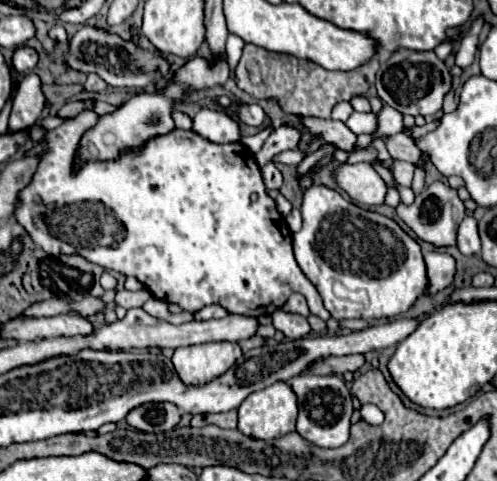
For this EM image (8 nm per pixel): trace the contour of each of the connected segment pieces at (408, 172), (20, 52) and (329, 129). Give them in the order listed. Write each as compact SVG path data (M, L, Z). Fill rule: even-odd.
M397 160L395 166L393 166L393 176L395 176L395 180L401 186L411 186L411 182L413 182L413 170L415 170L415 166L411 162Z
M23 46L23 48L17 48L17 52L13 54L13 68L17 72L27 72L35 68L35 64L37 64L37 52L33 48Z
M297 116L297 126L309 130L313 136L323 138L325 142L333 144L335 148L341 150L353 150L355 146L355 134L341 122L341 120L321 120L321 118L311 118L311 116Z

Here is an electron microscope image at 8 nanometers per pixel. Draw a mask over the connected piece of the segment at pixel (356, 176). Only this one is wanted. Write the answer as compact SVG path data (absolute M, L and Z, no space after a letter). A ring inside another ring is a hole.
M343 162L335 166L335 180L339 188L343 188L351 200L367 206L383 204L385 198L385 182L383 178L371 168L369 162L349 164Z

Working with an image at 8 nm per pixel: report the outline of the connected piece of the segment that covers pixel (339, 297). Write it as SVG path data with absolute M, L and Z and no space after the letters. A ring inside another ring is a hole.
M325 186L309 188L309 194L303 196L301 212L303 228L293 234L295 258L301 270L319 290L323 304L333 318L395 318L405 314L415 304L415 300L427 290L429 280L425 260L421 256L421 246L407 232L403 232L395 220L369 210L361 210L353 202L345 200L339 192L329 190ZM337 286L341 286L347 292L339 292Z

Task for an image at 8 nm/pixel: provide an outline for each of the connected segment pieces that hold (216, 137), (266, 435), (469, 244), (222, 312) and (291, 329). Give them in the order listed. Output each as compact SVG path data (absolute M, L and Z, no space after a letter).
M201 108L193 118L193 132L215 144L239 142L239 126L225 110L219 108Z
M275 382L259 392L253 392L239 406L239 430L249 438L271 440L285 436L295 430L295 418L297 418L297 396L293 388L289 388L289 382Z
M465 216L457 230L457 248L465 256L473 256L481 250L481 240L477 232L477 220L473 216Z
M205 306L203 310L199 310L195 316L197 320L211 320L211 318L225 318L229 312L221 306Z
M277 310L271 314L273 318L273 326L277 330L281 330L289 340L297 340L297 338L303 338L311 332L311 326L307 322L307 318L303 316L297 316L293 312L285 312L285 310Z

